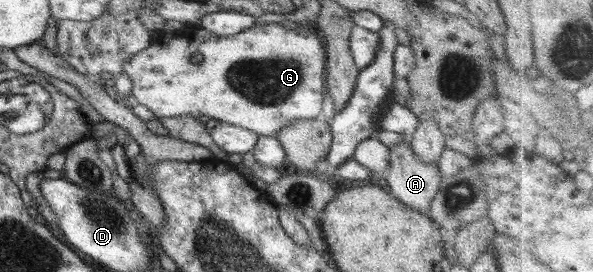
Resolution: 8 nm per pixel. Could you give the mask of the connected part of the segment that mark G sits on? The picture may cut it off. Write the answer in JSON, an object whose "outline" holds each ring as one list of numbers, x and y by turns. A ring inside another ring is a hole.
{"outline":[[255,23,250,29,230,37,216,35,207,29,196,29,192,37,164,39,157,34,142,51,135,53,123,63,121,73,127,73,132,81,133,104,147,107,156,117,192,116,214,119,256,133,259,137,275,137,282,127,300,119,319,119,323,107,325,85,325,42,317,30,299,27,288,30,280,23,261,25],[201,53,203,61,192,63,192,55]]}

